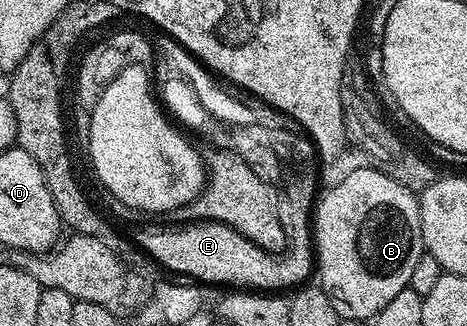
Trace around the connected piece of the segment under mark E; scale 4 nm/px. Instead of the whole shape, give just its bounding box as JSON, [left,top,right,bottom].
[136,126,318,292]

